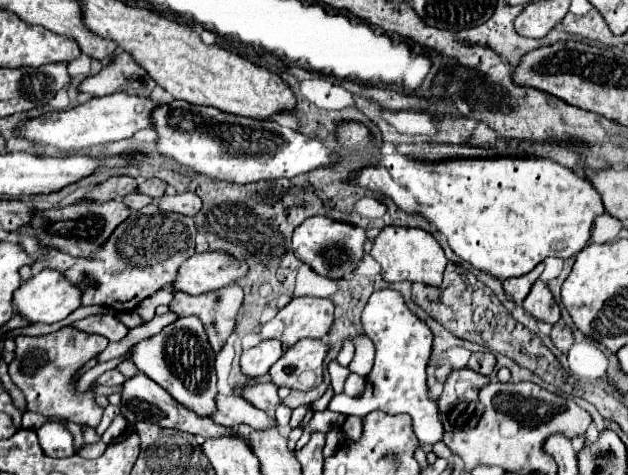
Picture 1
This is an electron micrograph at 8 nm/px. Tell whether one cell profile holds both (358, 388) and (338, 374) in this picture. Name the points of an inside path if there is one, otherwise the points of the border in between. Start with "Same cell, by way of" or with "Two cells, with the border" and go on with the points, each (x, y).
Two cells, with the border (343, 393), (346, 380), (348, 379), (348, 376), (351, 373)

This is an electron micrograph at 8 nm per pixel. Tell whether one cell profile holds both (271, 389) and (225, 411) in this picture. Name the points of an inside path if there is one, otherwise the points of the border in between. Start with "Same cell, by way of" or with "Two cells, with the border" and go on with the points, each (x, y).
Two cells, with the border (234, 393), (244, 398), (244, 400), (249, 401), (250, 404), (254, 405), (254, 408), (259, 408), (263, 411), (266, 411)

